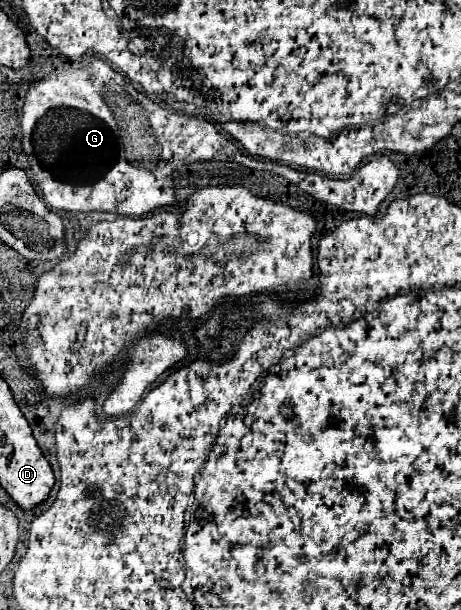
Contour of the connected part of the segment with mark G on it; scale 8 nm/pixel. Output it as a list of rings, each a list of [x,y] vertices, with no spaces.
[[[92,57],[90,65],[78,71],[64,71],[58,75],[50,75],[38,83],[30,83],[26,93],[24,113],[22,113],[22,133],[24,133],[24,153],[32,165],[32,177],[38,183],[38,189],[44,201],[54,211],[102,211],[102,213],[118,213],[118,215],[134,215],[140,217],[148,211],[158,207],[176,207],[178,199],[174,193],[174,173],[180,167],[186,167],[196,161],[234,161],[248,169],[262,169],[272,171],[284,177],[286,181],[298,185],[304,193],[314,197],[316,201],[334,205],[344,211],[354,211],[362,215],[376,215],[380,203],[390,195],[398,181],[396,165],[386,157],[378,155],[362,169],[358,169],[350,179],[338,181],[310,173],[310,171],[296,171],[292,167],[274,163],[274,161],[260,161],[248,157],[238,143],[224,137],[216,131],[212,123],[204,117],[188,117],[178,115],[172,109],[164,109],[154,103],[144,93],[136,91],[132,85],[126,85],[126,79],[116,73],[106,61]]]

